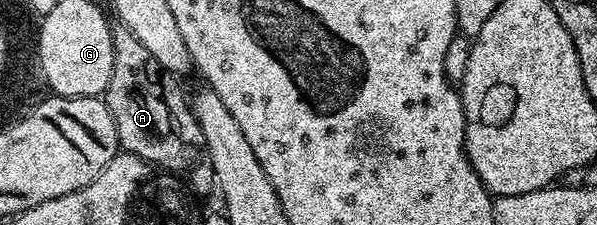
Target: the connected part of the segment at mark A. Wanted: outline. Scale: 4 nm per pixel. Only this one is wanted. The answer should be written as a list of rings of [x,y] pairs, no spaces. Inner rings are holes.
[[[119,25],[114,28],[113,34],[115,37],[113,73],[109,77],[105,102],[117,125],[120,148],[128,155],[136,155],[147,163],[152,163],[161,171],[169,171],[172,175],[178,175],[196,196],[203,197],[210,187],[212,190],[216,186],[215,174],[205,145],[205,137],[201,133],[201,125],[195,119],[195,114],[191,112],[188,96],[183,96],[183,91],[179,88],[180,80],[161,65],[157,65],[149,49],[145,49],[145,45],[141,45],[141,41],[137,41],[137,37],[129,33],[129,29]]]

